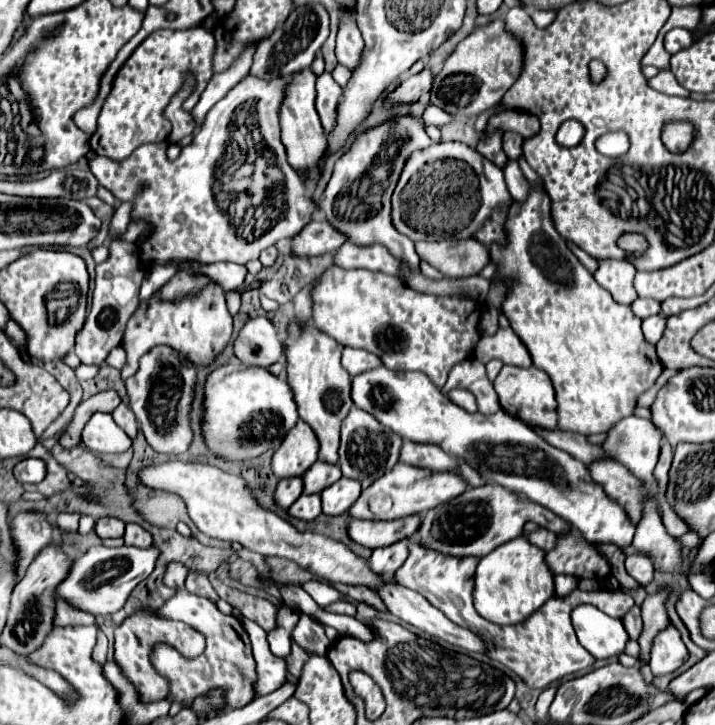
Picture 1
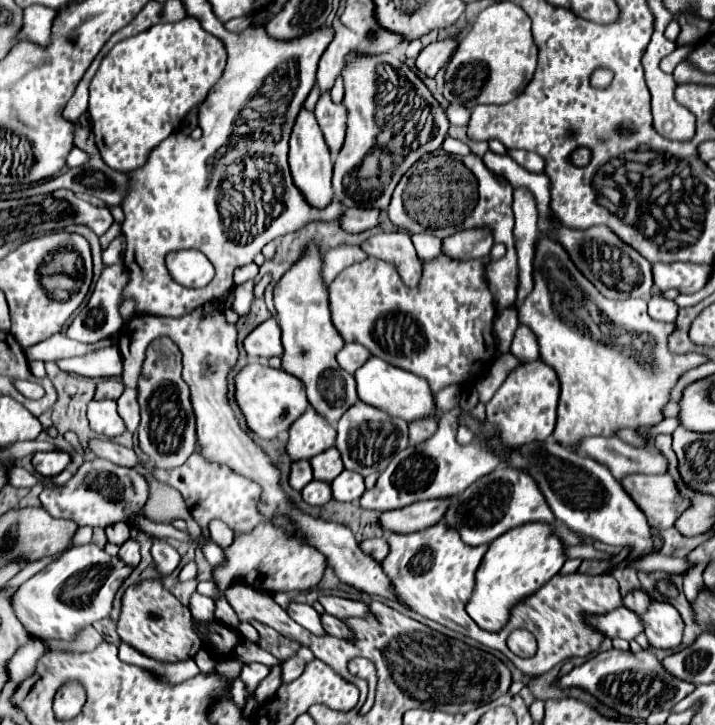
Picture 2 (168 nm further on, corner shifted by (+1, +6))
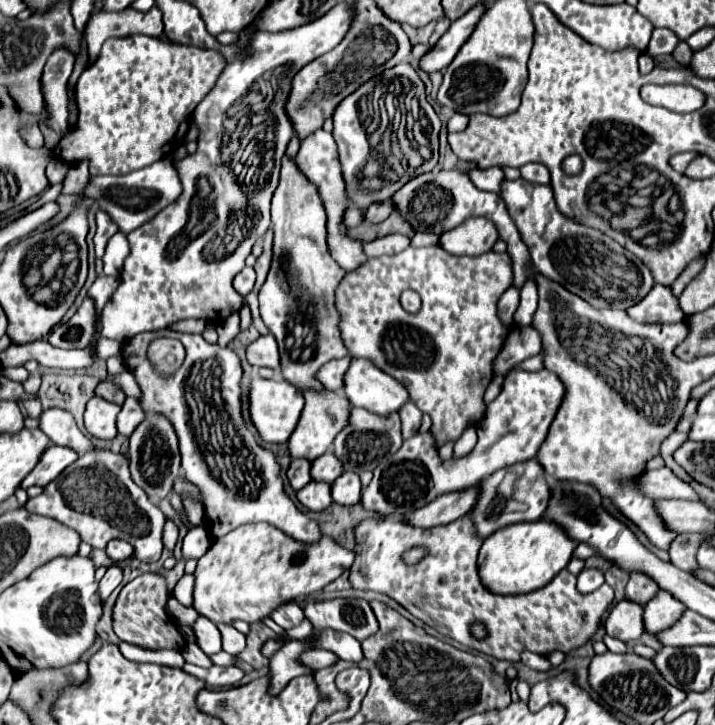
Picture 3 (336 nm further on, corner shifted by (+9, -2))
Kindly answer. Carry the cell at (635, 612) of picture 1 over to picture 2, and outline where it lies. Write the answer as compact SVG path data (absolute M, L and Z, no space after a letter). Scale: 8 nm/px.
M630 591L630 593L624 597L624 605L626 605L630 611L634 611L634 613L644 615L646 609L648 609L648 605L650 605L650 597L646 595L646 591Z

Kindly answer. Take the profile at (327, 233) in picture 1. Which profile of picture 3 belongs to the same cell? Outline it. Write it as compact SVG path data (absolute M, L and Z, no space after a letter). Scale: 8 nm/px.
M374 203L374 205L370 205L370 209L366 211L366 219L374 221L374 223L380 223L380 221L384 221L392 211L394 211L394 203Z

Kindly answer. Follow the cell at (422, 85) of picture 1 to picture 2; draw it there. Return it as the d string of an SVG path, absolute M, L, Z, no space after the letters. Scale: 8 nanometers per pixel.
M436 41L436 43L430 43L428 47L424 47L416 59L418 71L428 77L434 77L438 73L438 69L450 59L454 45L456 45L454 41Z

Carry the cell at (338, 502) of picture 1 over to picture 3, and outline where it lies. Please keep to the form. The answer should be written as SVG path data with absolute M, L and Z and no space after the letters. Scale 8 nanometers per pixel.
M342 473L334 483L332 483L332 499L340 505L354 505L360 501L360 477L356 473Z

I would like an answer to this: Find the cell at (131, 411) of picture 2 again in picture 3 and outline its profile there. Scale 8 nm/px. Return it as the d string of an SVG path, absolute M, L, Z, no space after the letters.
M128 397L122 405L120 415L118 415L118 433L126 435L126 437L132 435L132 431L144 421L144 417L146 417L146 413L142 411L138 399Z

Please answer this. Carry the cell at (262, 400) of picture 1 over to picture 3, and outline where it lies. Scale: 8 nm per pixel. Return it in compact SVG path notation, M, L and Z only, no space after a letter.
M254 379L250 389L250 415L260 431L262 439L268 443L286 443L296 429L300 413L304 409L304 395L298 387L284 379Z

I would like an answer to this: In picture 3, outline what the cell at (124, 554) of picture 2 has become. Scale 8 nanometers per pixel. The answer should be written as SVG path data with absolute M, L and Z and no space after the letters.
M116 565L108 567L106 575L100 579L100 589L98 589L100 599L102 599L102 601L106 601L106 599L110 597L110 593L120 585L120 581L122 581L122 569L120 569L120 567L116 567Z

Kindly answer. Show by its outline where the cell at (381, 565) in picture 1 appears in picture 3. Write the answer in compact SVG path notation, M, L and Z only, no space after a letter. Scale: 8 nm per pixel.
M248 523L214 539L212 547L198 559L194 609L214 623L232 623L234 619L256 623L278 605L324 589L350 569L352 561L354 553L330 537L302 545L270 523Z

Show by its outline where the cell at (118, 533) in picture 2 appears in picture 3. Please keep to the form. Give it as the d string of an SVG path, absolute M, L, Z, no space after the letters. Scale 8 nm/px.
M114 539L114 541L108 543L106 553L108 553L108 557L110 557L114 563L120 563L120 561L130 559L130 557L134 555L134 549L130 547L130 543L120 541L120 539Z

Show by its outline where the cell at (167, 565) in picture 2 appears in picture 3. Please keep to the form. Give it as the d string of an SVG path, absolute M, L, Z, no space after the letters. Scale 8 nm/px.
M94 449L94 453L86 453L78 457L66 471L62 471L50 485L44 487L44 491L38 497L28 499L26 509L30 513L38 513L44 517L52 517L60 521L66 527L72 527L80 533L82 541L88 543L94 549L106 549L106 543L110 539L122 539L128 541L134 547L134 555L140 561L152 563L160 559L160 553L164 549L162 545L162 527L164 527L164 513L148 499L148 495L132 481L128 471L128 459L124 455L116 455L108 449Z

